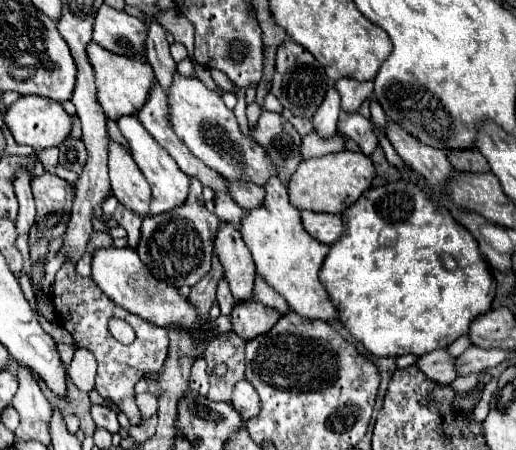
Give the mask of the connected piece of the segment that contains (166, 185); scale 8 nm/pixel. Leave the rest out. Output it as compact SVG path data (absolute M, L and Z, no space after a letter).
M136 114L130 116L120 116L116 120L122 136L128 140L130 144L130 152L134 162L138 164L140 172L144 174L144 178L148 180L150 188L152 188L152 200L150 200L150 212L152 214L162 214L168 212L172 208L176 208L178 204L182 204L188 196L188 176L178 168L178 164L174 164L174 160L170 160L170 156L166 156L166 150L142 128L142 122L138 120Z

